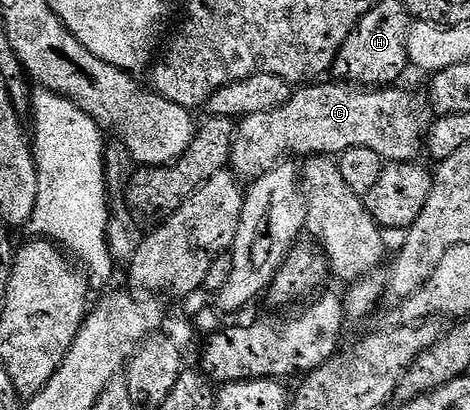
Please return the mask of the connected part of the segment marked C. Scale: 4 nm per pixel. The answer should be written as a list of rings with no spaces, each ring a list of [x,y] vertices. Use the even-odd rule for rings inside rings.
[[[318,80],[312,84],[302,85],[300,88],[294,89],[291,100],[287,100],[287,104],[283,104],[283,108],[275,108],[275,112],[255,112],[255,116],[245,116],[240,119],[239,129],[236,131],[236,138],[233,141],[233,150],[230,152],[231,169],[238,179],[256,180],[263,175],[271,172],[276,166],[282,165],[292,154],[305,154],[304,156],[339,156],[343,152],[347,152],[347,148],[371,148],[375,152],[379,152],[379,156],[385,159],[386,163],[395,162],[412,162],[422,153],[423,150],[423,126],[417,119],[417,110],[413,107],[413,98],[405,90],[397,90],[401,88],[358,88],[350,86],[344,82],[336,80]]]

